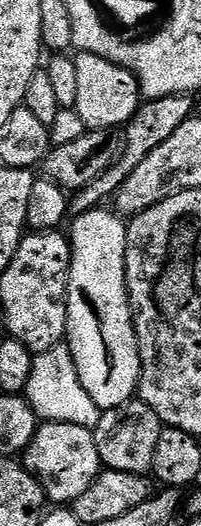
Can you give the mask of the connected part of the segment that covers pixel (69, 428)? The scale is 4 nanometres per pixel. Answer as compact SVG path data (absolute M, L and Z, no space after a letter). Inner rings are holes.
M65 421L41 424L22 454L22 464L44 486L47 500L52 503L76 501L78 495L82 495L82 491L86 491L86 487L90 487L102 472L93 430Z

